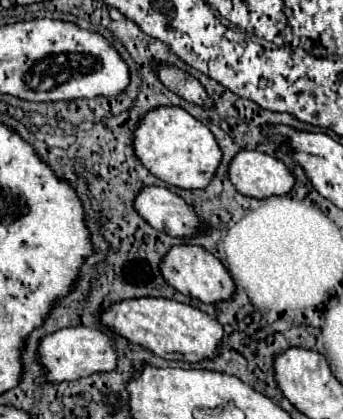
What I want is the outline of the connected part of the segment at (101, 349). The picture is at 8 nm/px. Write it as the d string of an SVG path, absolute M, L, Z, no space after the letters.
M64 328L40 340L38 346L40 364L46 368L46 380L78 380L94 372L112 372L118 364L118 354L114 342L108 334L98 328Z

